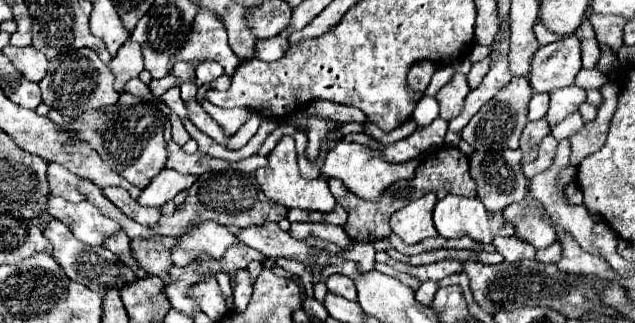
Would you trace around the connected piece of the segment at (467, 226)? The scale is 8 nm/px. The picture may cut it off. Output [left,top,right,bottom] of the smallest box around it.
[434,195,514,243]

